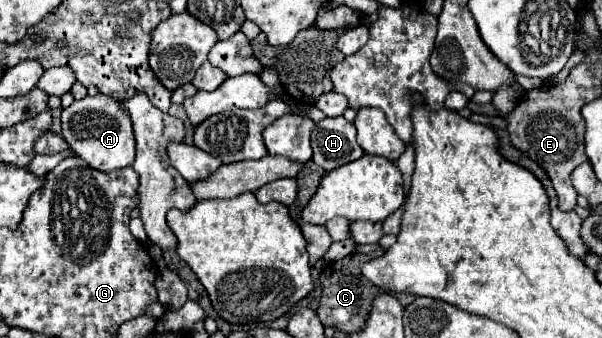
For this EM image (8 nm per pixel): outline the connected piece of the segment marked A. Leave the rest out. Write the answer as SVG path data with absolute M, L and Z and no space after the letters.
M99 92L97 96L75 100L69 108L63 108L61 112L61 130L69 148L95 170L111 172L123 166L131 166L135 160L135 136L131 128L131 118L121 102L113 96L105 96Z

